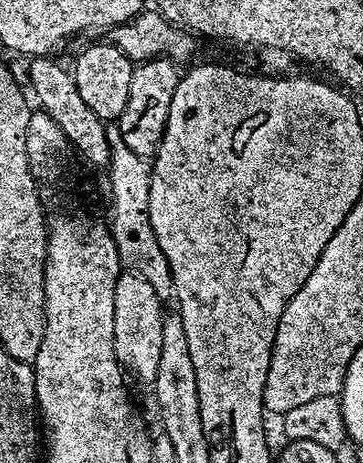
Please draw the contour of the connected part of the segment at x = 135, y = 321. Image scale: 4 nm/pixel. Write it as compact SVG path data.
M122 273L115 284L113 347L117 362L126 375L151 384L159 370L159 352L163 352L163 303L153 288L138 276Z

